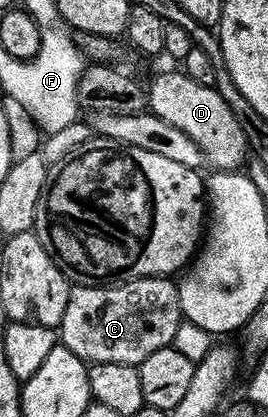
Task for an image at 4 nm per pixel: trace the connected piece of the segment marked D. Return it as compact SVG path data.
M182 71L163 73L151 81L147 93L150 112L157 114L165 123L173 123L202 151L206 164L215 171L235 171L243 160L248 159L249 150L245 135L237 123L236 116L229 111L228 104L221 99L218 91L210 85L193 83Z

